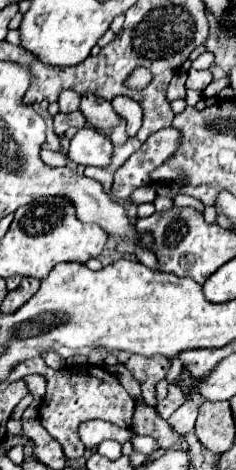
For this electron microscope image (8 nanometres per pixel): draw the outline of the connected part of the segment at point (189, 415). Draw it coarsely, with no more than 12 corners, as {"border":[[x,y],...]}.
{"border":[[198,384],[192,388],[192,398],[168,418],[182,436],[194,428],[198,408],[204,404],[198,396]]}

